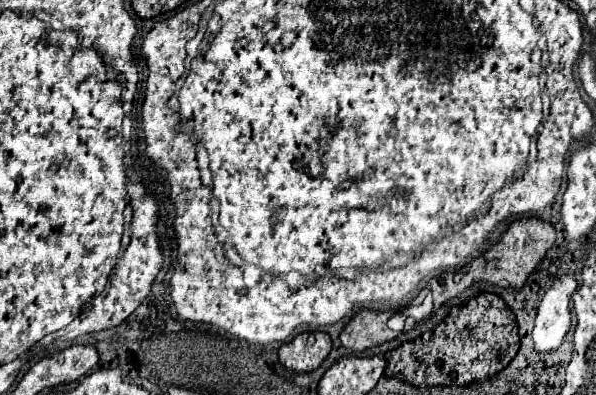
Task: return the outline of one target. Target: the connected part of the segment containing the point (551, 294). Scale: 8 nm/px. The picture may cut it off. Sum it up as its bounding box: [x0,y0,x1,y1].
[533,275,575,351]

